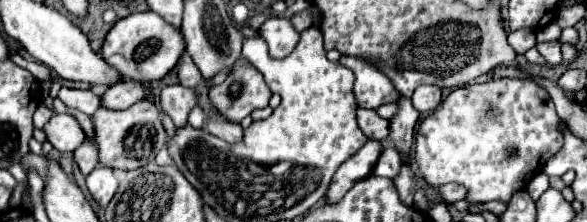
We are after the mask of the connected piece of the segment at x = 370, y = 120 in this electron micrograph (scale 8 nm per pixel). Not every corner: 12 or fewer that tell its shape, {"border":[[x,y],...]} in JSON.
{"border":[[358,110],[358,126],[372,140],[386,140],[390,122],[376,110]]}

